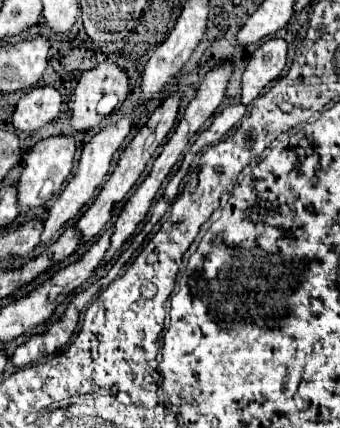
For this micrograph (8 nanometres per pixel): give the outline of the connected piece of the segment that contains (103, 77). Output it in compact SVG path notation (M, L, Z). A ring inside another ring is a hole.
M100 64L98 68L84 72L76 92L74 92L74 104L72 104L72 128L76 132L86 132L86 130L100 130L102 126L102 116L106 117L120 109L124 98L128 95L128 76L126 72L116 66L116 64Z

